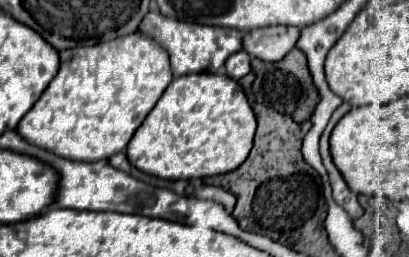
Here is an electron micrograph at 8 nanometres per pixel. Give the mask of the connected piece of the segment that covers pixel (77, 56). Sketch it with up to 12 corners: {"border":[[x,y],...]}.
{"border":[[141,34],[59,52],[17,134],[109,160],[173,78]]}

